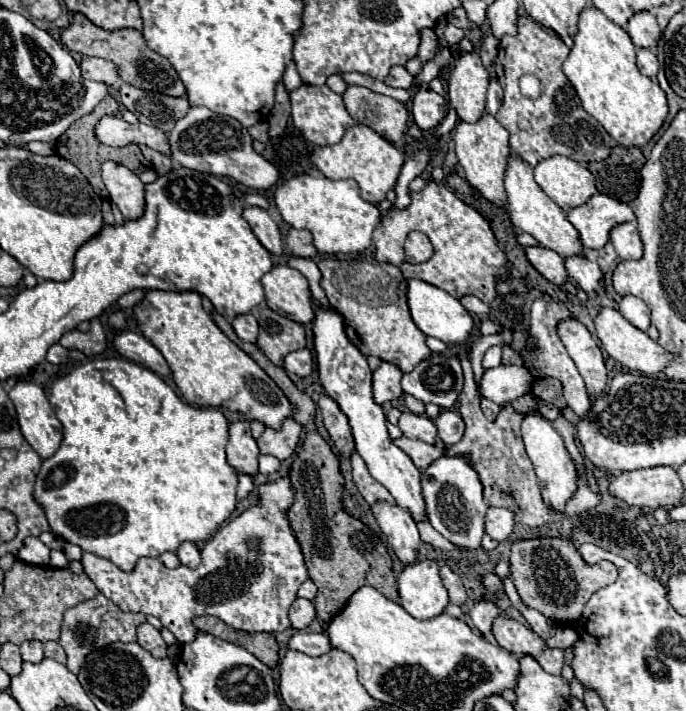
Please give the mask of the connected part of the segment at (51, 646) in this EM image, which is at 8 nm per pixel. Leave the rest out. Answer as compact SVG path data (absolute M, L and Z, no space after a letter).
M46 642L44 644L44 656L52 658L52 660L56 660L60 664L66 664L66 652L58 642Z

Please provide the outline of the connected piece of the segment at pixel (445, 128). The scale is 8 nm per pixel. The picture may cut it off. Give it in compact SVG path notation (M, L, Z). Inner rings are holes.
M450 108L448 110L448 114L446 114L446 118L444 118L444 122L436 128L436 136L446 136L454 126L456 126L456 122L458 122L458 116L456 116L456 112Z

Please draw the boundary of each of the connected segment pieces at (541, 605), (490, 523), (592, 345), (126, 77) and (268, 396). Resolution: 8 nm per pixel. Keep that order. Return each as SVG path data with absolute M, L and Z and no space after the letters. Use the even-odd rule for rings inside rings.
M534 538L514 542L510 554L510 572L518 596L528 608L538 610L546 618L568 618L568 624L582 616L584 604L596 590L608 586L618 576L616 566L610 562L600 562L596 566L586 564L574 544L564 538Z
M490 506L486 512L486 534L494 540L502 542L506 540L514 530L514 512L508 508L496 508Z
M576 318L564 320L558 326L558 334L560 334L560 340L566 346L570 358L578 366L578 372L582 374L590 396L602 394L602 390L606 386L606 366L602 360L602 352L600 352L598 344L594 342L592 334Z
M74 14L72 24L62 32L62 44L72 52L80 52L84 56L96 56L96 58L114 62L120 68L120 78L136 88L160 92L166 96L184 96L186 94L186 88L184 88L182 80L178 78L176 70L172 68L172 64L164 56L150 52L142 40L142 32L138 32L138 30L122 28L122 30L108 32L108 30L98 28L90 20L86 20L86 16Z
M150 290L146 300L136 306L134 322L166 358L174 382L188 404L228 408L230 412L242 414L246 420L258 420L275 430L280 429L284 418L292 414L292 406L284 392L250 356L246 356L246 352L226 338L202 308L198 292L180 294Z

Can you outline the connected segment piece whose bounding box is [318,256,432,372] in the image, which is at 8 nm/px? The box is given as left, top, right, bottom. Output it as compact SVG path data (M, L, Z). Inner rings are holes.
M372 256L360 258L324 258L318 262L322 272L320 286L332 308L344 318L348 340L366 356L376 356L396 364L402 372L412 372L422 360L432 356L426 346L426 334L416 328L408 308L408 284L402 272L392 264L380 264Z

